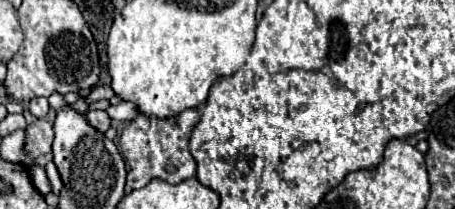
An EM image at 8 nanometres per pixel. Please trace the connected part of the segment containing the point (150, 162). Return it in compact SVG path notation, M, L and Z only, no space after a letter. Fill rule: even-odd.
M185 109L173 117L165 117L165 119L157 119L157 117L147 117L147 115L139 115L135 117L129 127L125 127L125 131L121 133L121 153L127 161L127 185L125 191L133 191L133 189L141 189L145 187L149 181L153 179L163 179L167 183L181 183L189 177L197 175L197 163L191 157L187 143L191 137L193 127L199 123L201 115L195 109ZM167 165L175 165L177 171L175 173L167 173L165 167Z

